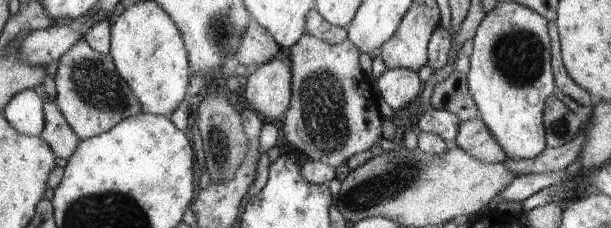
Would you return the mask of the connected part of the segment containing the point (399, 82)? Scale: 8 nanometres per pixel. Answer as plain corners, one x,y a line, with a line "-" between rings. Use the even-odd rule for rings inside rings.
404,68
387,69
377,77
376,89
383,101
398,111
408,107
422,91
422,80
417,71

